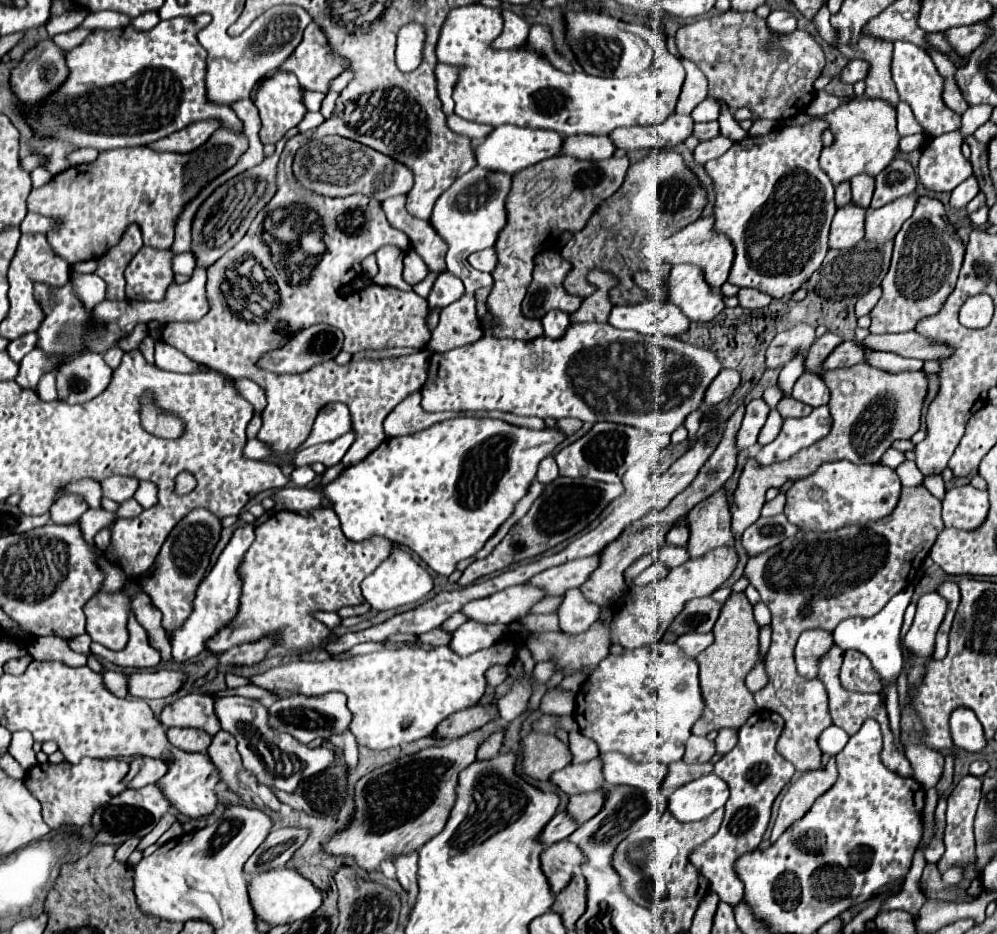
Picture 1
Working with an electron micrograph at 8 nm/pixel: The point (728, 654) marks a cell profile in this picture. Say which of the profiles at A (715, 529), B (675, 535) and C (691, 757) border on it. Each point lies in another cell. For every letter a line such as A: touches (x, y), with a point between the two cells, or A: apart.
A: apart
B: apart
C: touches (698, 735)

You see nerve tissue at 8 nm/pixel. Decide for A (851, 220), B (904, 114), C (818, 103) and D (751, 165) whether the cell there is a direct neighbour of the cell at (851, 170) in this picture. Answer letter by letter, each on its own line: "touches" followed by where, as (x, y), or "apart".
A: apart
B: touches (896, 122)
C: touches (836, 107)
D: touches (823, 169)

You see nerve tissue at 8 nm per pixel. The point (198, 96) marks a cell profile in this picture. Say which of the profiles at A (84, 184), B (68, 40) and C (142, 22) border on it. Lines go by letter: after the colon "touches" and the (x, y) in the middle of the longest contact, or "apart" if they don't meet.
A: touches (123, 147)
B: touches (79, 44)
C: touches (144, 29)

